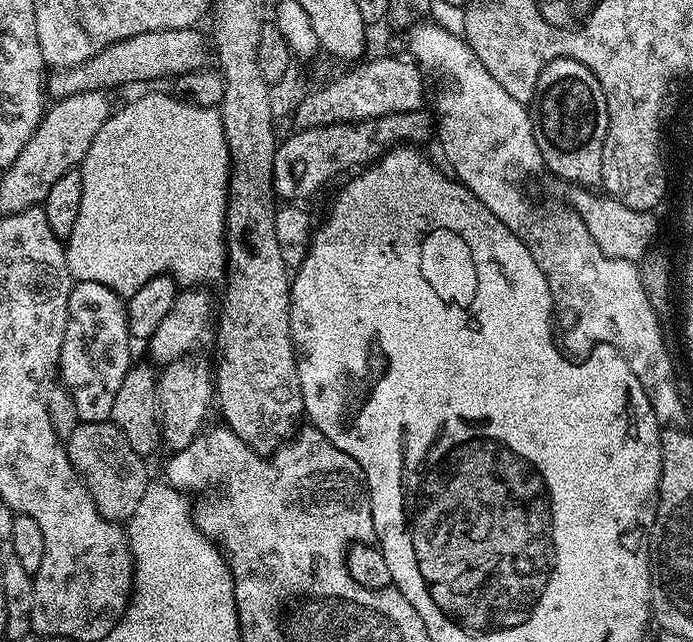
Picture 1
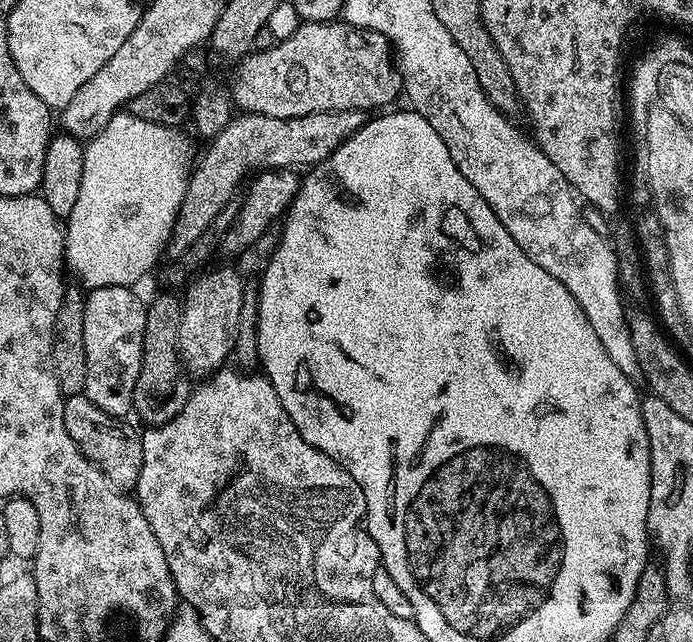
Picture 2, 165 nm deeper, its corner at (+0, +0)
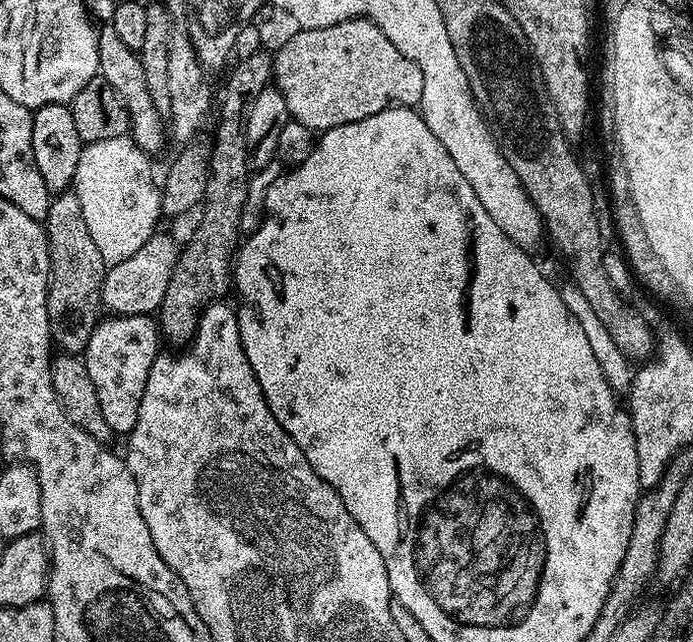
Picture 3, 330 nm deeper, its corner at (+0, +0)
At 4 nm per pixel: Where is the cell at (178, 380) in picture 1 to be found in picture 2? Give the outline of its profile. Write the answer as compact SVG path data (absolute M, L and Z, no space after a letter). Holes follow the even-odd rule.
M212 268L201 271L191 281L188 293L183 293L178 326L178 350L185 372L192 378L207 378L223 367L233 355L239 314L246 284L232 268Z

